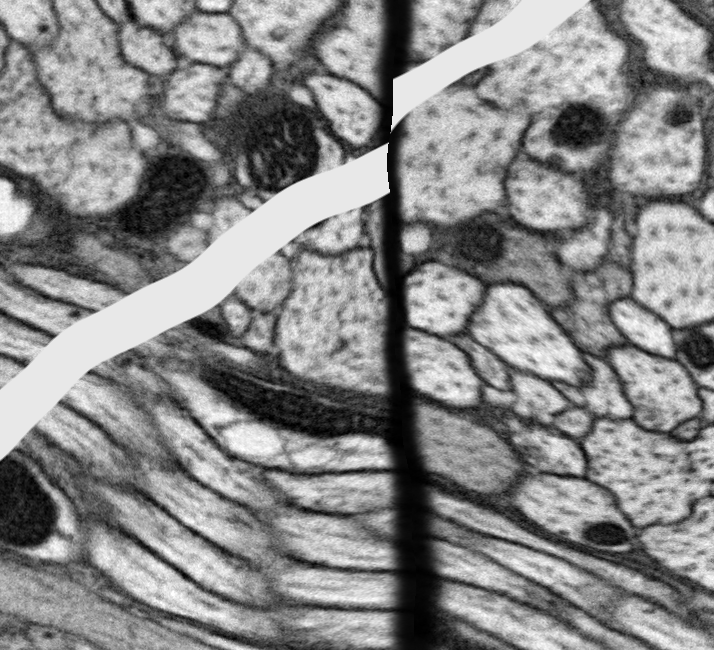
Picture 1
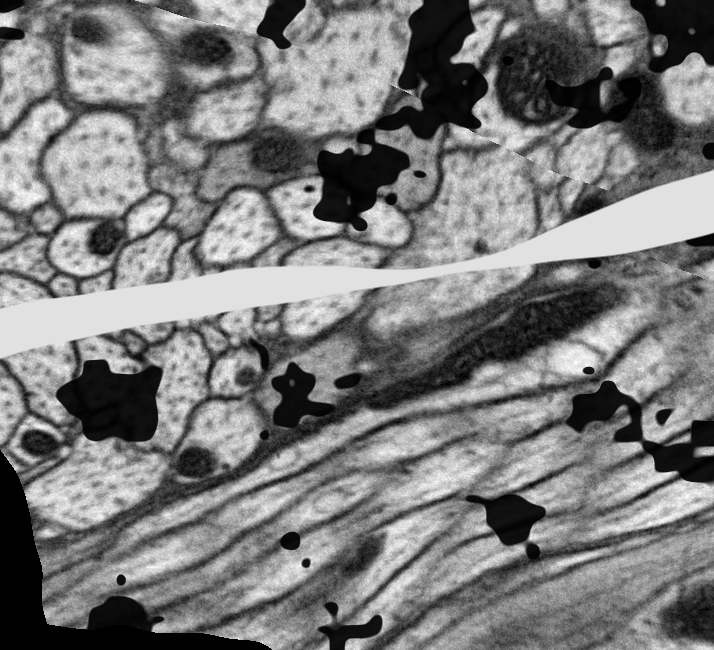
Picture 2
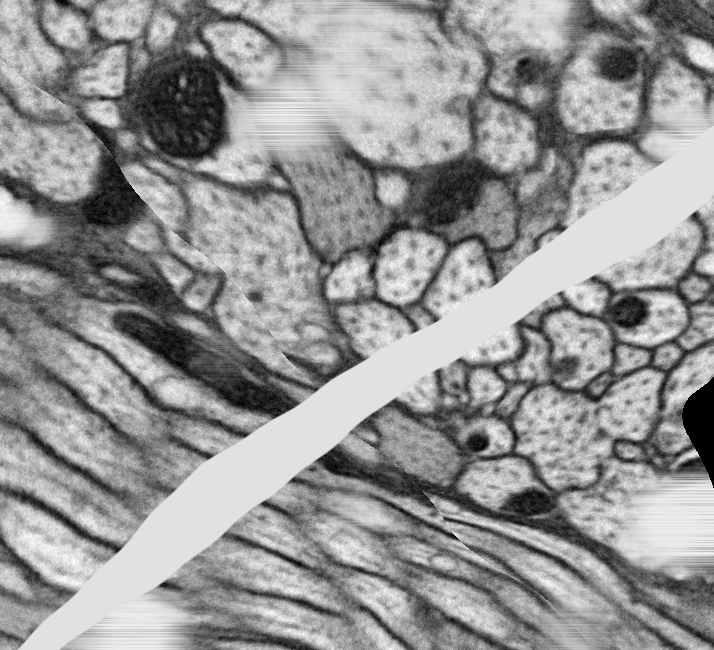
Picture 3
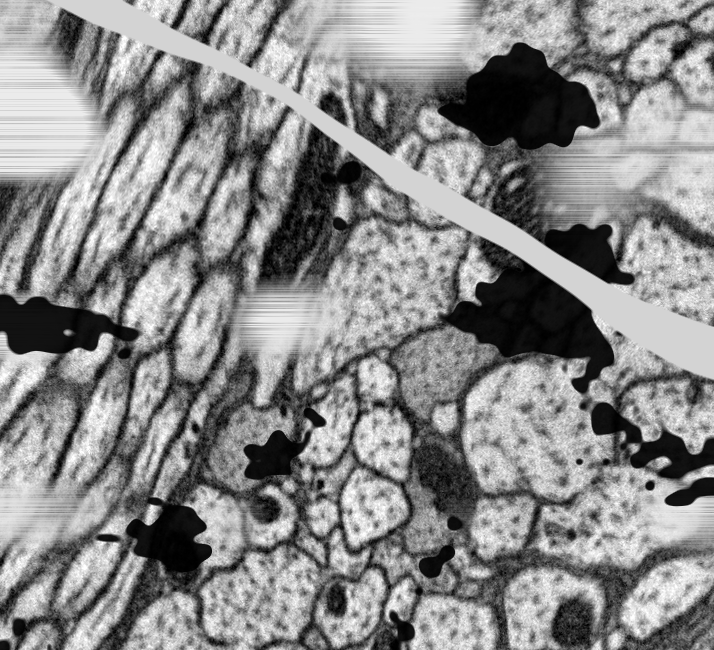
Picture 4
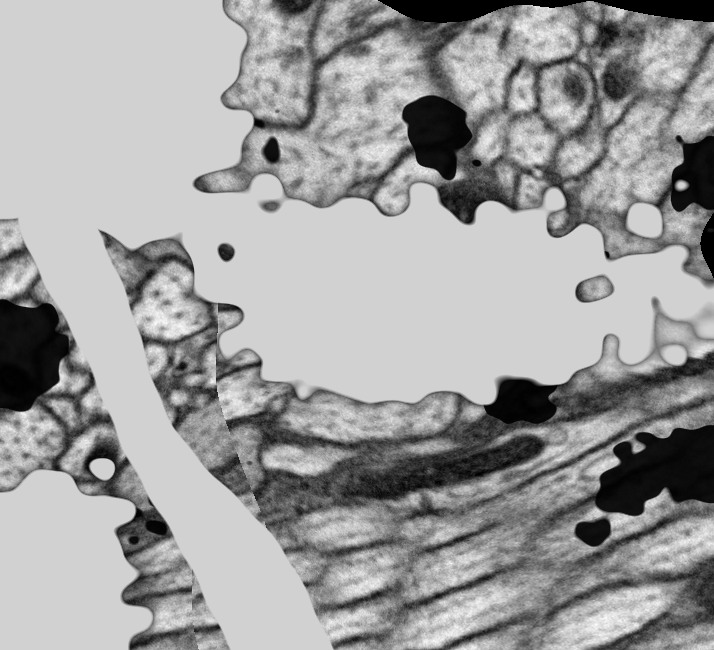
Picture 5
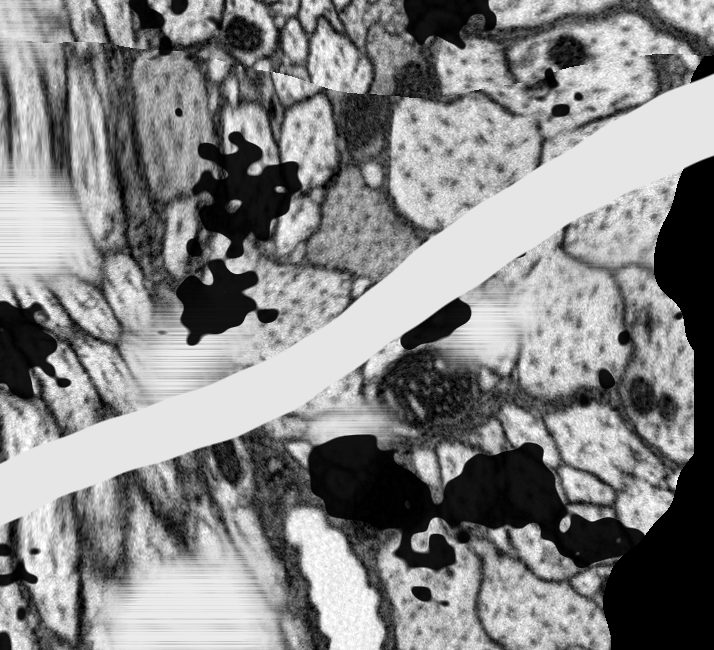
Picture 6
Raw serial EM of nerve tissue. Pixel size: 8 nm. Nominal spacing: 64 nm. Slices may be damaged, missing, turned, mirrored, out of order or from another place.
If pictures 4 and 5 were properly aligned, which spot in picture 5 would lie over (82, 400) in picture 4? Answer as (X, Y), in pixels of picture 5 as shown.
(159, 642)

